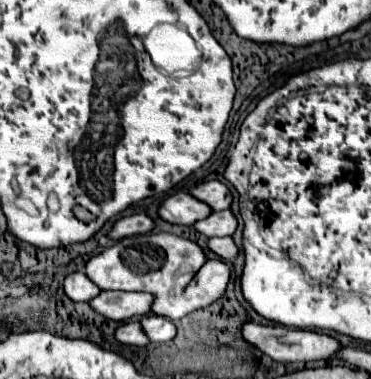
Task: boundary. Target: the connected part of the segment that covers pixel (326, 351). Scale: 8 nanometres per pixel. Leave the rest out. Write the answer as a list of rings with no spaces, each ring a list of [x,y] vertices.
[[[247,322],[243,326],[243,336],[247,338],[247,342],[251,342],[263,354],[271,356],[277,362],[325,362],[325,360],[331,360],[343,348],[343,344],[329,334],[287,328],[287,326],[261,326],[255,322]]]

